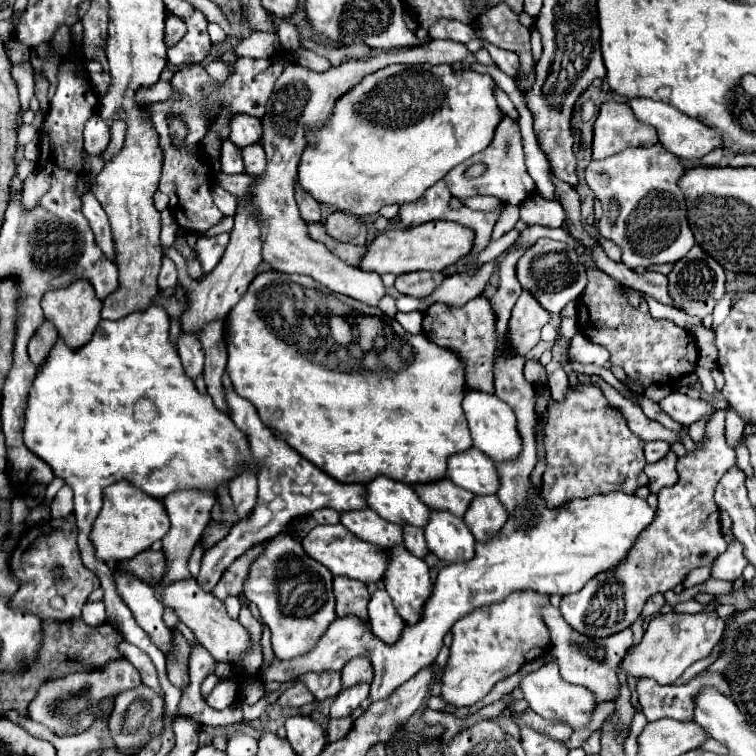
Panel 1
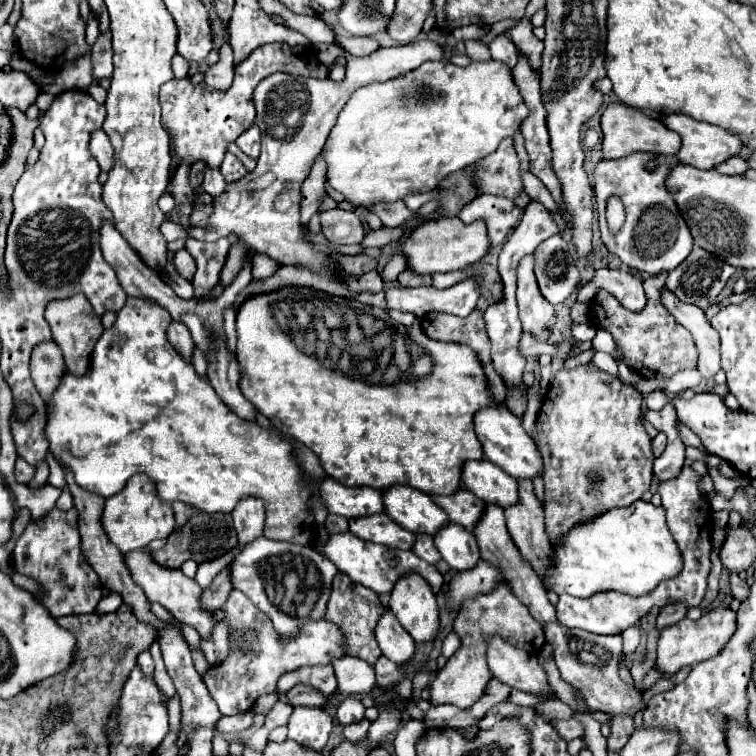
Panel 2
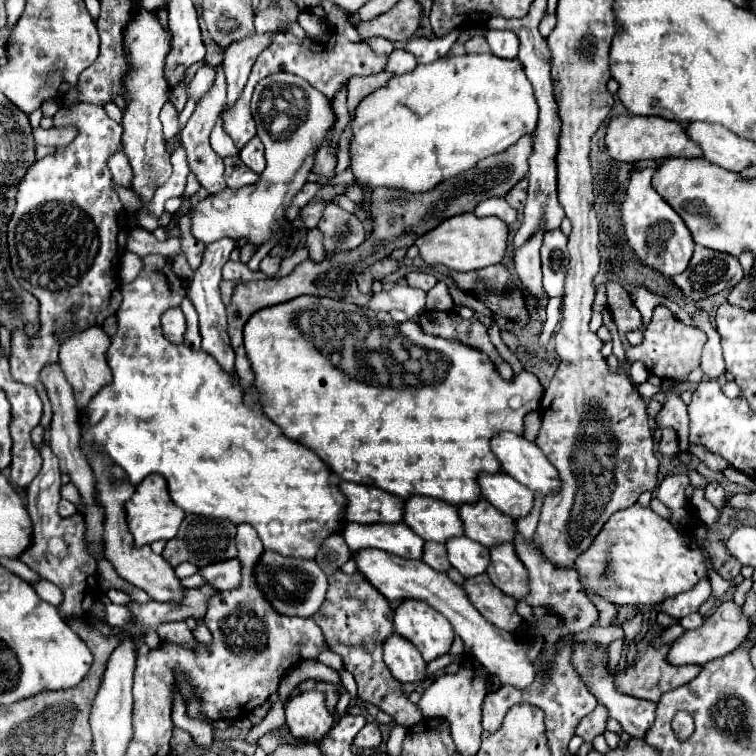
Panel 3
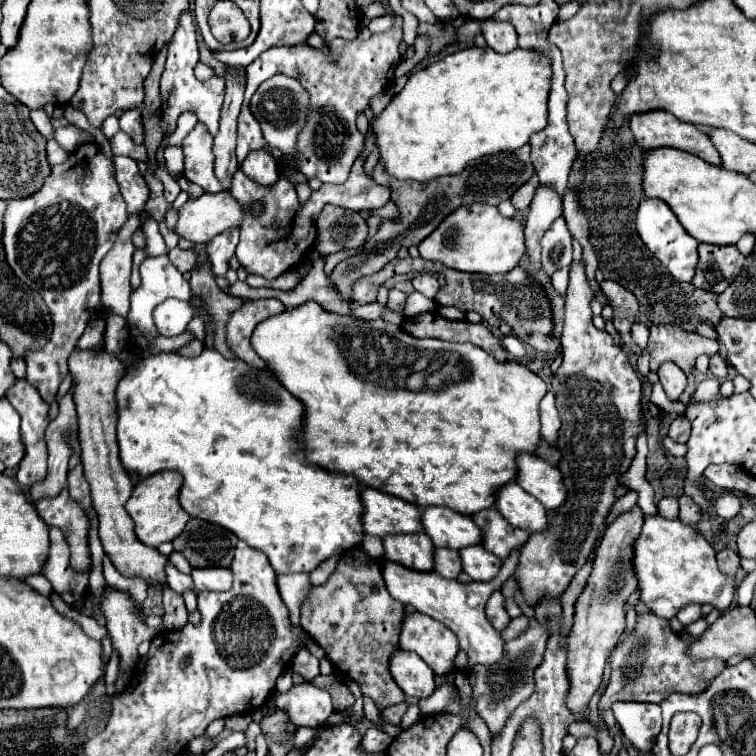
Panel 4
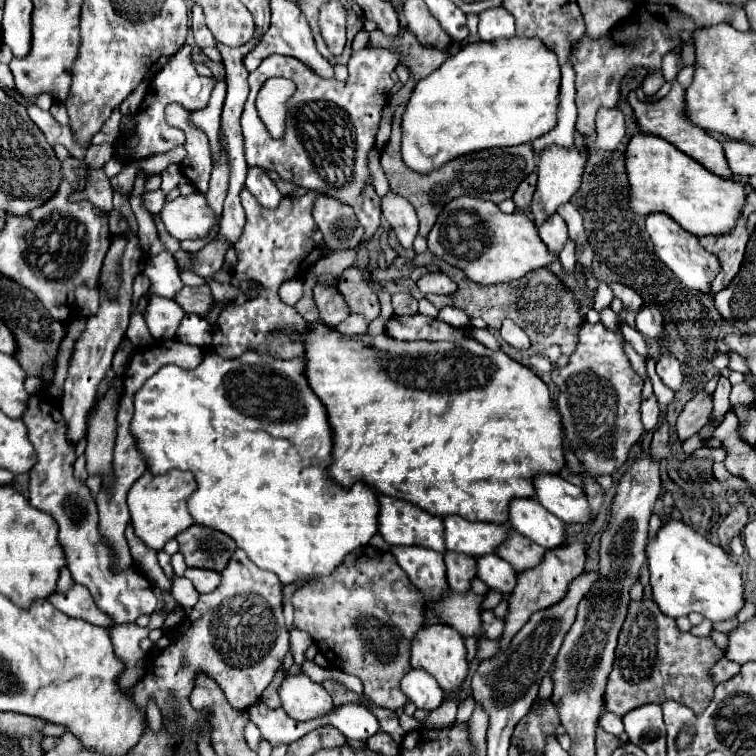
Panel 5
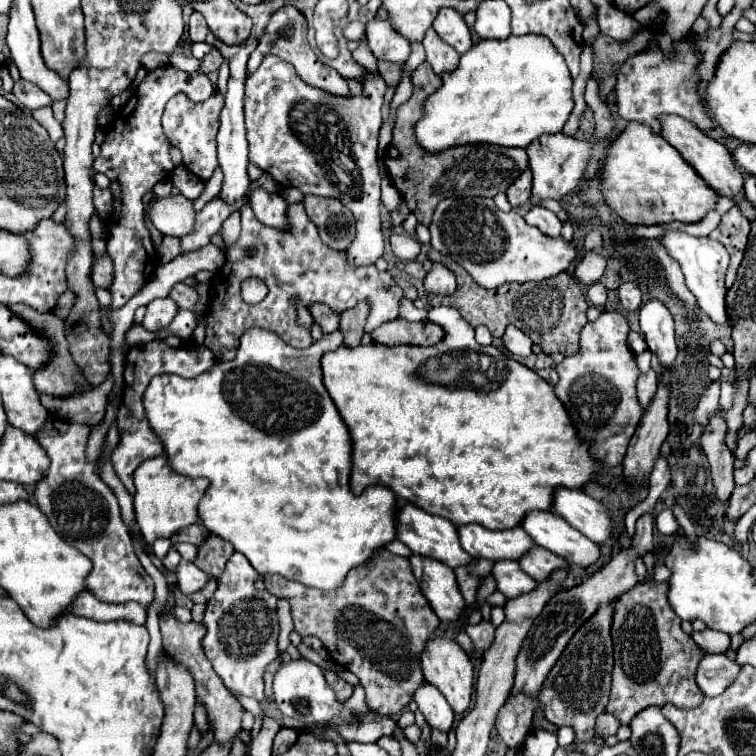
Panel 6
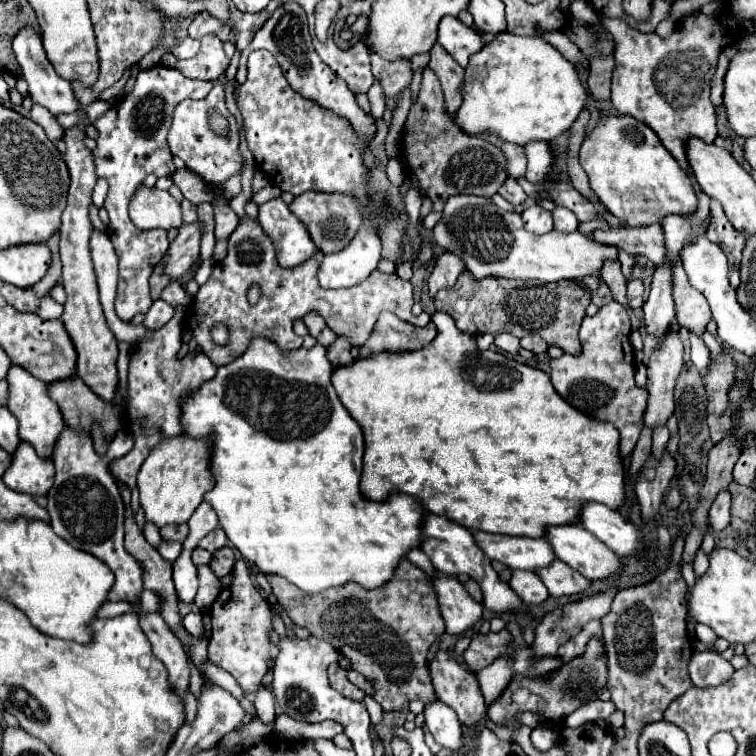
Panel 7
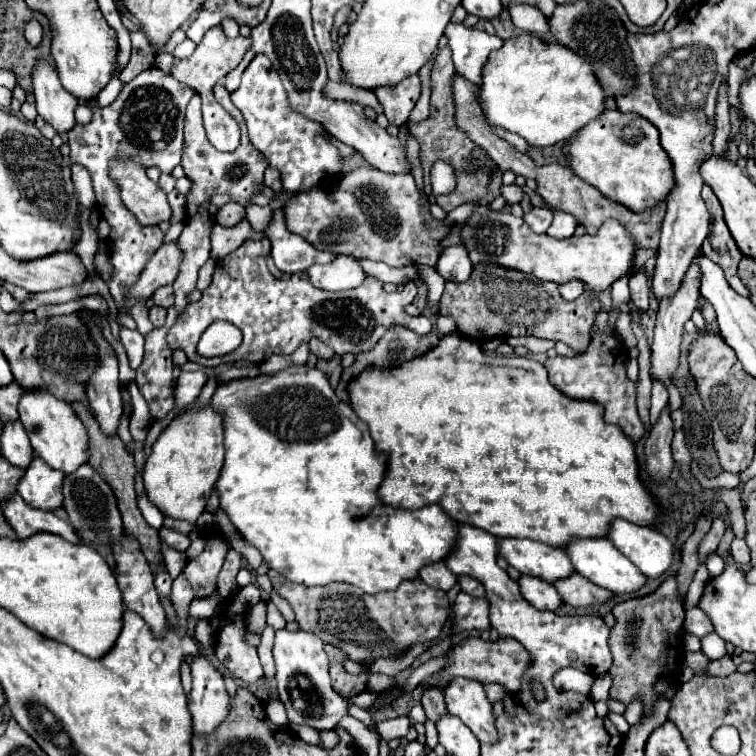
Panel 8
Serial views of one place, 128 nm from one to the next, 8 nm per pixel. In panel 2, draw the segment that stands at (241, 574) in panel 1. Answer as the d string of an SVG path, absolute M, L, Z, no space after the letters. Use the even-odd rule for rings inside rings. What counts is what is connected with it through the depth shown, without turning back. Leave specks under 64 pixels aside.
M224 568L216 578L214 582L204 590L204 596L202 596L202 602L206 608L212 608L212 610L218 610L220 604L224 604L232 592L232 580L230 580L230 570Z

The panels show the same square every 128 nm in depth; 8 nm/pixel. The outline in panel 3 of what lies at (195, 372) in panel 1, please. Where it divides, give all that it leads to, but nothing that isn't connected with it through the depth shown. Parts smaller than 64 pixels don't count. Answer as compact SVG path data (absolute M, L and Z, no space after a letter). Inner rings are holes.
M170 308L170 312L166 312L162 316L162 330L164 336L172 342L172 344L184 344L184 332L186 332L186 318L182 314L182 310Z

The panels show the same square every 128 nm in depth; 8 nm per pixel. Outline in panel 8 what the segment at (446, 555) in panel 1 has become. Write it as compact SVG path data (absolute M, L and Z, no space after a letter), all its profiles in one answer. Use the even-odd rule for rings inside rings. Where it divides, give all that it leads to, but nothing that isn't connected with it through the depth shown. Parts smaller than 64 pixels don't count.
M524 574L520 576L518 586L520 586L522 596L538 610L556 610L562 604L560 594L556 592L556 588L550 582Z

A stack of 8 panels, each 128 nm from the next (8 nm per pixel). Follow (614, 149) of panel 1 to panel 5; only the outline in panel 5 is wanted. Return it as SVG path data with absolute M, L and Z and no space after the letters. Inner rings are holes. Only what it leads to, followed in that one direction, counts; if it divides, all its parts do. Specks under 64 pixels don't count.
M674 50L668 52L668 56L662 61L664 79L672 86L670 92L664 98L654 103L647 103L640 102L637 99L635 91L629 93L627 102L631 106L634 116L636 116L636 124L638 124L638 128L640 128L642 134L652 134L652 136L664 138L666 142L674 144L678 150L682 150L684 154L688 154L690 158L694 158L696 162L700 162L710 172L714 172L718 176L724 176L724 178L730 178L732 174L728 172L728 164L726 164L726 158L724 158L722 144L716 138L712 138L706 130L696 128L694 124L688 124L688 120L684 120L684 116L680 116L680 108L684 106L684 88L674 80L674 76L680 70L678 62L680 62L680 56Z

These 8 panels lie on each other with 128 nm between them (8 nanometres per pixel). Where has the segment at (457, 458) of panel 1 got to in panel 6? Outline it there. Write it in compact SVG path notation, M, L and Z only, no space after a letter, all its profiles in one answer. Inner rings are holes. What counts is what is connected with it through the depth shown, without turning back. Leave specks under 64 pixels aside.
M528 512L520 524L526 534L538 544L548 548L550 552L562 556L566 562L576 566L590 566L598 560L600 548L576 528L572 528L564 518L554 512Z

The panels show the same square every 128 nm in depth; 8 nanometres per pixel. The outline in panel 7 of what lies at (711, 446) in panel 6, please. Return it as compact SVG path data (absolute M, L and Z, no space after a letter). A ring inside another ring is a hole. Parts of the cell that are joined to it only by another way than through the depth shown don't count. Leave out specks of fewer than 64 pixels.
M728 488L720 490L716 494L716 500L712 502L710 506L710 524L714 530L722 530L730 524L730 500L732 500L732 494Z

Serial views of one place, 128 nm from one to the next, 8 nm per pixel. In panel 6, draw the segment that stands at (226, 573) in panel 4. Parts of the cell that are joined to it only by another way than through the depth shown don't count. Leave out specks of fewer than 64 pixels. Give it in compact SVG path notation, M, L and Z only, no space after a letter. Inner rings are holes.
M186 560L180 562L180 568L176 570L176 578L178 578L178 588L184 594L202 590L206 586L206 582L210 580L210 576L204 570L200 570L198 566L194 566L192 562L186 562Z

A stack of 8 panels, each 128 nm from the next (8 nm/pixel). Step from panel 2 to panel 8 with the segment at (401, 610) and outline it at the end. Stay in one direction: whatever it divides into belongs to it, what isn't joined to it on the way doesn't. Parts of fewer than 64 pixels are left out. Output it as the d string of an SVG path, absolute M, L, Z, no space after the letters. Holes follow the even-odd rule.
M452 680L444 688L446 708L452 716L458 716L480 742L496 740L492 704L486 698L484 686L476 680Z

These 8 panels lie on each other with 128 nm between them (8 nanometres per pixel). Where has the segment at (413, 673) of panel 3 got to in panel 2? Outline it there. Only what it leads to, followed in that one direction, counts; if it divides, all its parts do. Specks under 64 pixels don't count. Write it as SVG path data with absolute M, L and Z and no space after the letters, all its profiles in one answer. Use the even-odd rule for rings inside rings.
M386 608L380 620L376 622L376 640L378 640L382 654L388 660L394 660L400 664L404 664L414 652L412 636L404 632L404 628L396 620L396 616L390 612L390 608Z

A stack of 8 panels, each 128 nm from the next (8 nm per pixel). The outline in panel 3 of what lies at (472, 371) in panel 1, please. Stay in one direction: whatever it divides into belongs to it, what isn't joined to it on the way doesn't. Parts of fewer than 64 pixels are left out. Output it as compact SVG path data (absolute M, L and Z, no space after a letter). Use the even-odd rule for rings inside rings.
M426 310L420 316L420 326L426 334L432 336L440 336L446 340L458 340L466 346L472 346L480 352L484 352L496 366L496 370L500 372L500 376L504 380L512 378L512 368L510 364L506 364L500 354L496 352L494 344L488 338L488 330L486 326L478 320L478 318L470 318L464 320L460 316L456 316L454 312L440 312L440 310Z

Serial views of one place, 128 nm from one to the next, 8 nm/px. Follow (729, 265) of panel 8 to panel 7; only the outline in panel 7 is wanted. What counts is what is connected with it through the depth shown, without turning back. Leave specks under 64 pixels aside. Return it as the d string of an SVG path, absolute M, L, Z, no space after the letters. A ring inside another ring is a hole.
M714 200L710 204L710 212L712 212L712 226L718 234L718 244L728 252L726 256L728 256L728 264L730 264L730 286L738 288L738 284L740 284L738 266L740 266L744 244L746 244L746 234L738 232L730 224L730 220L724 216L724 210Z

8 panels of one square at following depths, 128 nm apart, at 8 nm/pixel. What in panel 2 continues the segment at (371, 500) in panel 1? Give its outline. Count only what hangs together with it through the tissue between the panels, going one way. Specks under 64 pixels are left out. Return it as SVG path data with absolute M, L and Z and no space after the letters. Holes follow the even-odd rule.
M394 484L392 488L384 490L382 496L386 516L414 534L436 534L440 526L450 522L448 516L444 516L444 512L440 512L440 508L428 500L428 494L406 484Z

